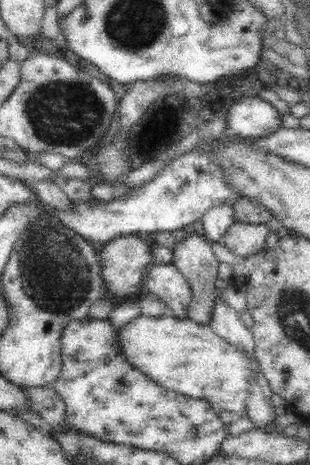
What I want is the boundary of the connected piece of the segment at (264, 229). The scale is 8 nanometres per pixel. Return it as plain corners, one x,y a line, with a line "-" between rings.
236,222
228,228
222,244
238,257
247,258
264,250
264,243
271,234
266,223
245,224

